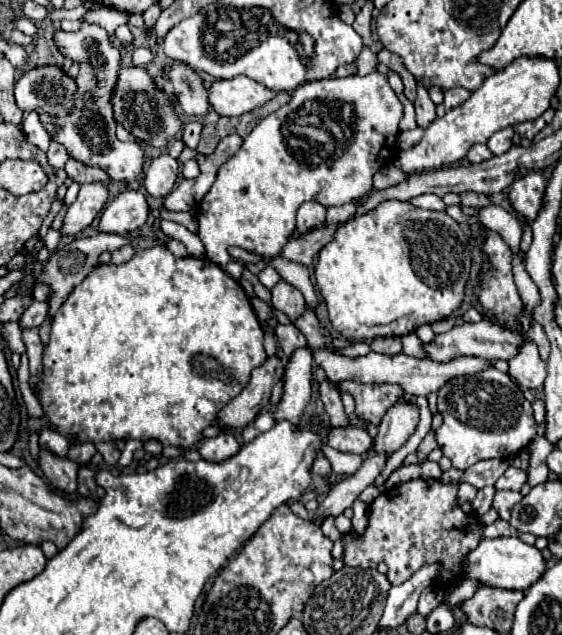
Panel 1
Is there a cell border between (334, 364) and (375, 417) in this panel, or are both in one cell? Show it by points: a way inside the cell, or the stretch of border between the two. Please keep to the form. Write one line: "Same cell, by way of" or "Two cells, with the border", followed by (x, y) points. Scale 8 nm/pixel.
Two cells, with the border (336, 384), (339, 384), (341, 381), (346, 380), (358, 381), (360, 384), (370, 385), (395, 384), (401, 387), (403, 393)

